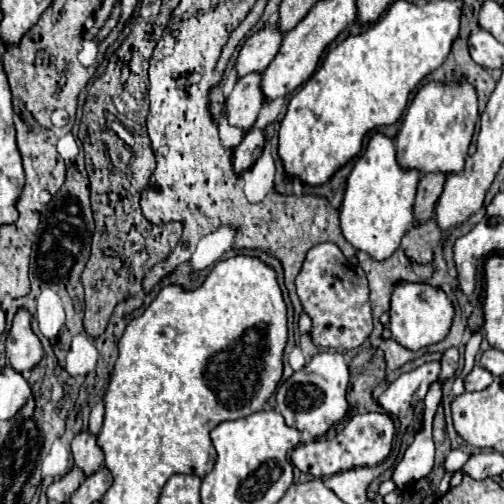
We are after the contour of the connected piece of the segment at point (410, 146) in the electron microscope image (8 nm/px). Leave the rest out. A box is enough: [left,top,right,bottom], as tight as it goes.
[396,79,478,173]

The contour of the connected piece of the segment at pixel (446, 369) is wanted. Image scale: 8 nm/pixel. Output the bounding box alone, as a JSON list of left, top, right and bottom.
[440,347,460,385]

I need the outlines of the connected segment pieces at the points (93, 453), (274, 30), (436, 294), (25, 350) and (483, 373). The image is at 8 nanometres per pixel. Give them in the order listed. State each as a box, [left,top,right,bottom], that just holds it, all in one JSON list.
[[72,431,104,475],[236,25,284,77],[390,283,454,351],[6,309,44,373],[466,367,492,391]]

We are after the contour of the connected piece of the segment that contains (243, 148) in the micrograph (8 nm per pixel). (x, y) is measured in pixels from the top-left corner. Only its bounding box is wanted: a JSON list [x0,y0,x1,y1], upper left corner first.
[234,129,264,175]

